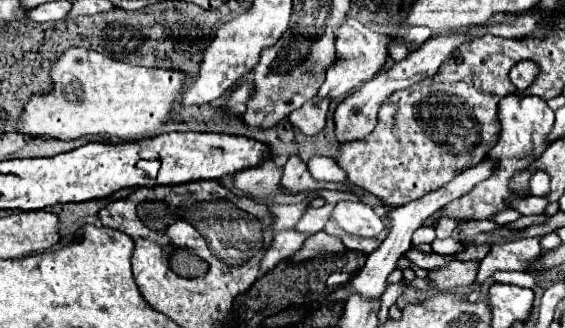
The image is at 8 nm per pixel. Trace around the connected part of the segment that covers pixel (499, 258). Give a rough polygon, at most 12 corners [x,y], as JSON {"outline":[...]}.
{"outline":[[517,239],[491,245],[475,283],[497,269],[523,271],[541,253],[539,241]]}

